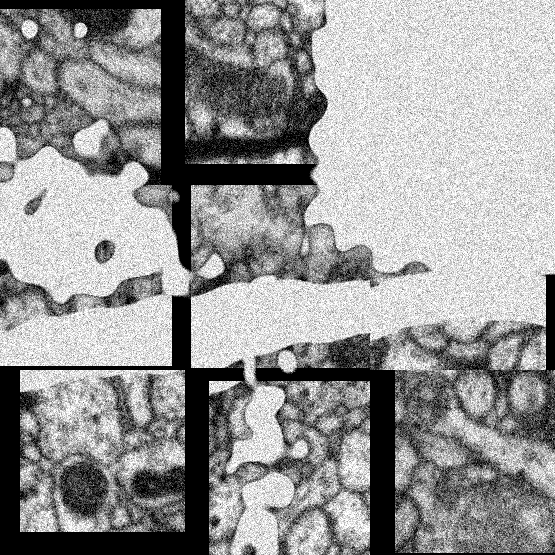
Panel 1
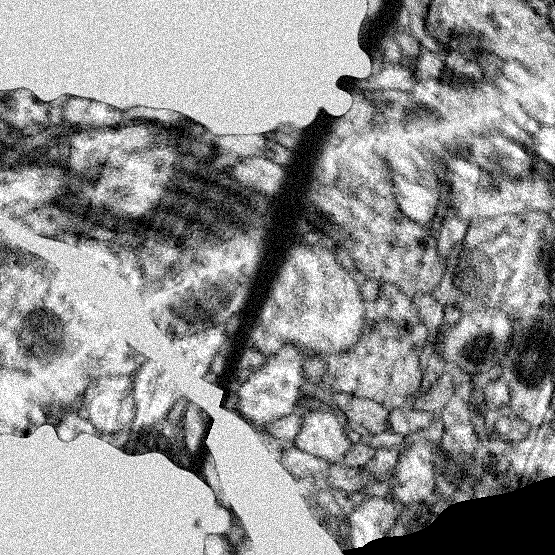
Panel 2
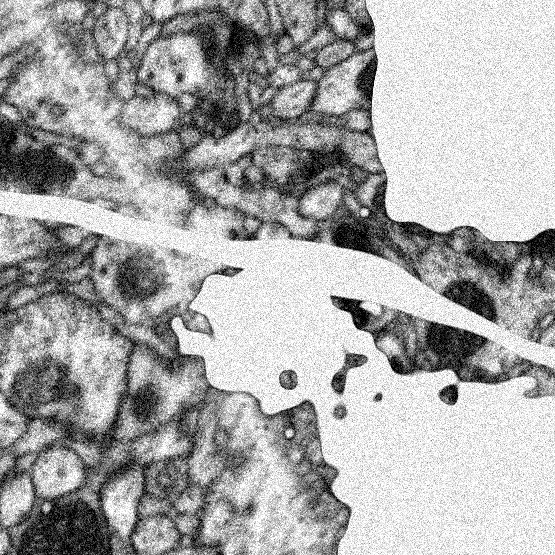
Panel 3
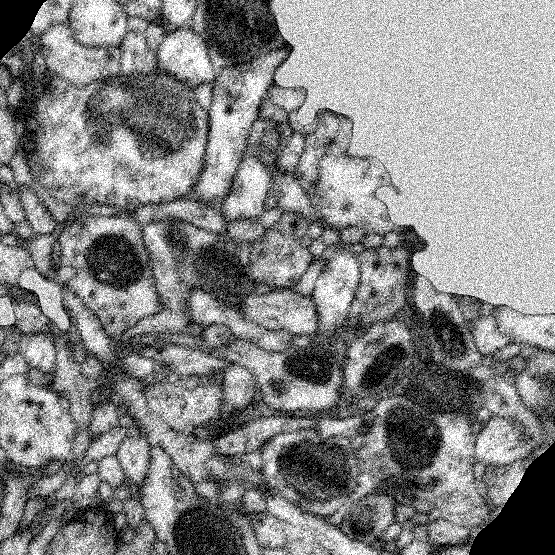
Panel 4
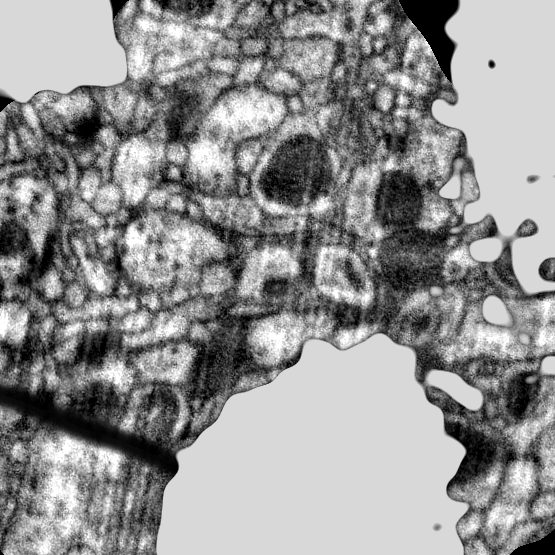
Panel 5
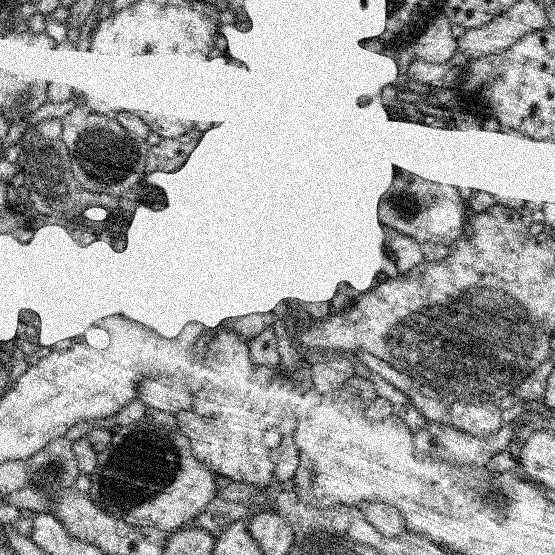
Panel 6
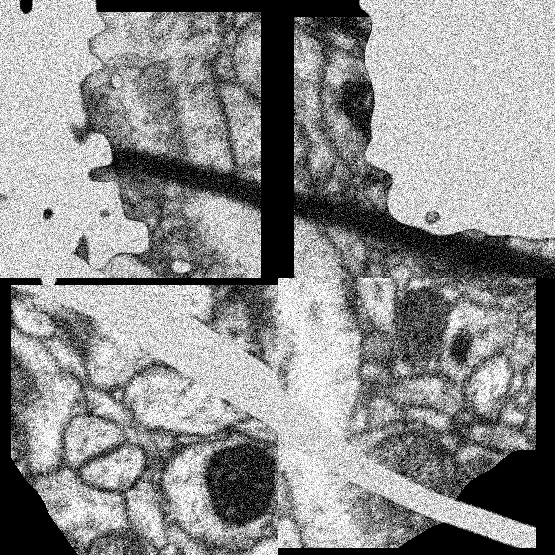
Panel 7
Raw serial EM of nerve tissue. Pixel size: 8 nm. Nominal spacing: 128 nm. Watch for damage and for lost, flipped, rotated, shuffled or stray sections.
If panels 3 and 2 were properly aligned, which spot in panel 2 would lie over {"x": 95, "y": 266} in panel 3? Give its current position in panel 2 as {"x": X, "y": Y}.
{"x": 56, "y": 201}

